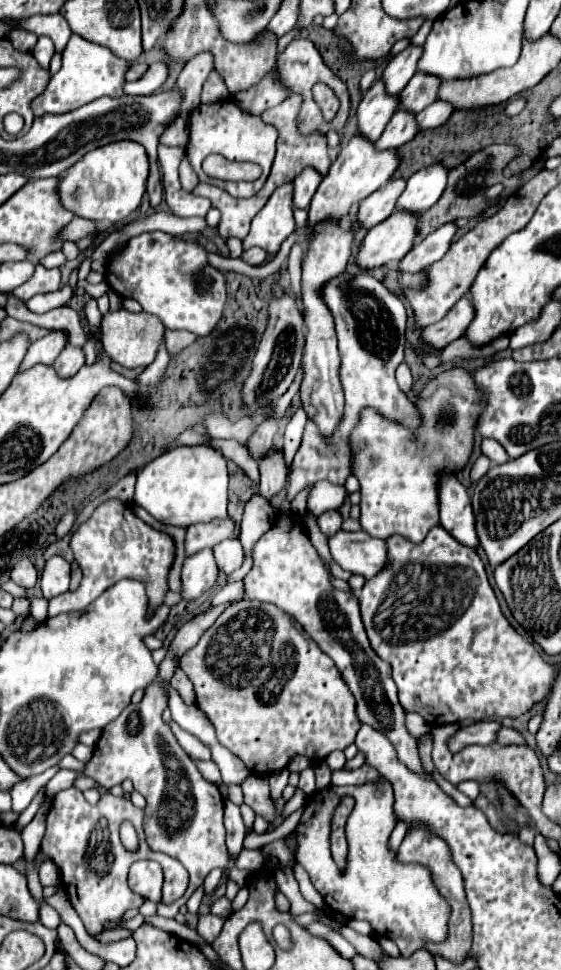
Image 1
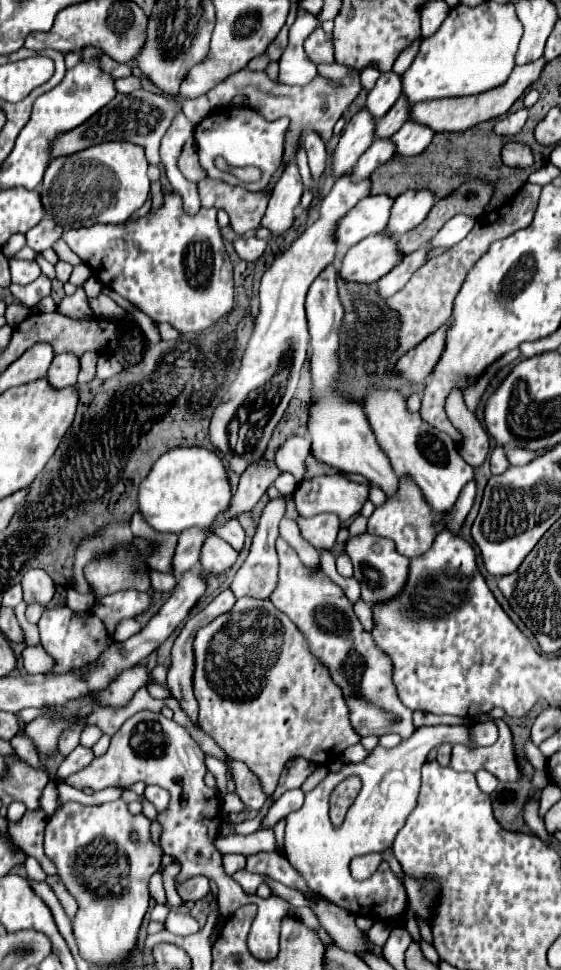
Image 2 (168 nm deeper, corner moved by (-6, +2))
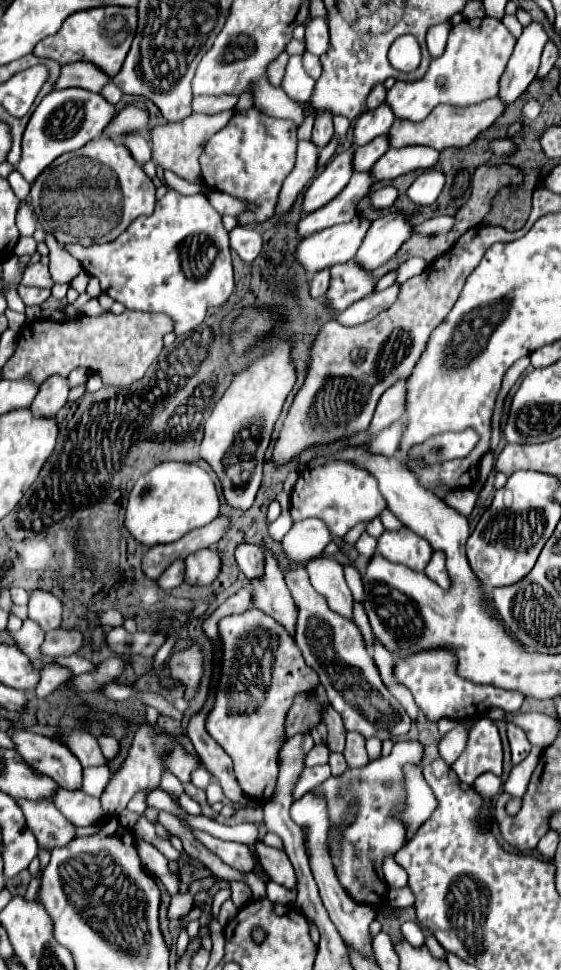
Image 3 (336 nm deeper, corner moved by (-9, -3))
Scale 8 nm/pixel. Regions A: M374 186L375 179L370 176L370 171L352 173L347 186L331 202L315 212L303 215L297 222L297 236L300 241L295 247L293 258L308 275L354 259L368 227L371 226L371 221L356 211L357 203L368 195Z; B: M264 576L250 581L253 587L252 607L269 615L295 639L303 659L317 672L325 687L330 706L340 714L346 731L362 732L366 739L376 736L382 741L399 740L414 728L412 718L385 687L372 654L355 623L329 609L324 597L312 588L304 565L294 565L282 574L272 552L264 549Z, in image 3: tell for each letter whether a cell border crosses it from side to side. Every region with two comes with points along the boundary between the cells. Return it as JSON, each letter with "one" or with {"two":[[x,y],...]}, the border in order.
{"A":{"two":[[358,214],[349,222],[324,227],[320,231],[300,239]]},"B":{"two":[[284,575],[284,582],[297,608],[294,636]]}}

